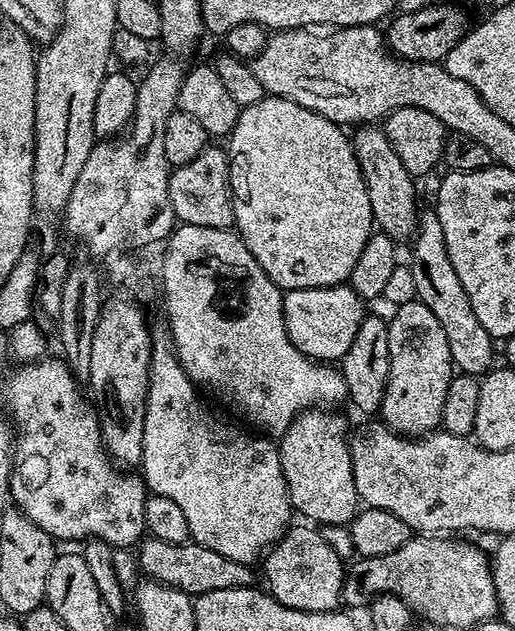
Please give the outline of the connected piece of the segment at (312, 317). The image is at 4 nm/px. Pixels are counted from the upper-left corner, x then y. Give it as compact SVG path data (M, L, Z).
M347 283L329 288L290 288L283 293L282 314L290 342L303 356L317 362L339 362L358 334L366 315L365 301Z

